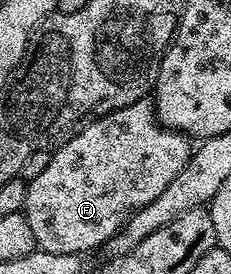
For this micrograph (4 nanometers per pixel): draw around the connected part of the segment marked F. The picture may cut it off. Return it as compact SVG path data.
M142 99L122 109L97 117L79 135L75 135L65 145L52 150L50 163L41 175L27 184L24 214L38 246L48 253L74 253L85 255L88 249L100 250L111 240L151 199L171 184L171 179L183 171L191 152L190 138L174 129L166 129L157 121L153 102Z

